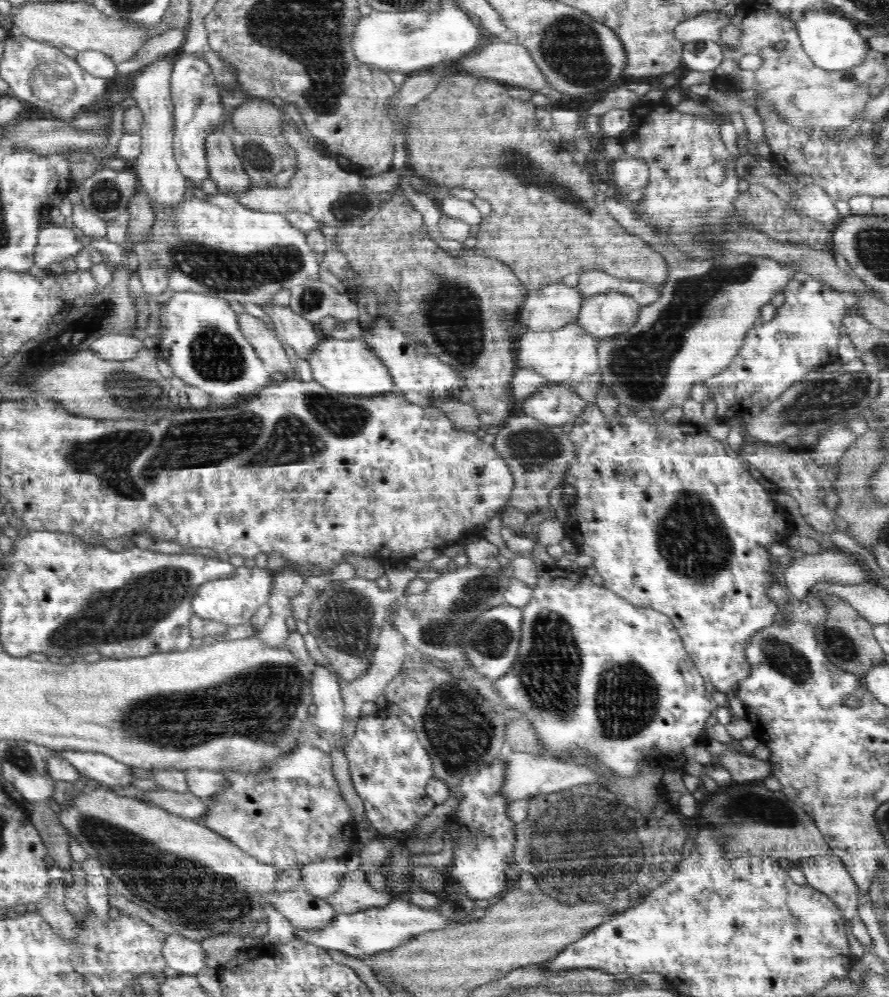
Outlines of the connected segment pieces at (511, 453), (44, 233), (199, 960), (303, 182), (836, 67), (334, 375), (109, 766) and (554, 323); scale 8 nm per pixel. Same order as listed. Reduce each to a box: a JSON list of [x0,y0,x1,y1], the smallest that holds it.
[[493,416,576,514],[35,223,84,269],[162,933,206,975],[240,129,381,228],[796,9,870,71],[307,338,398,396],[58,750,137,788],[516,281,585,334]]

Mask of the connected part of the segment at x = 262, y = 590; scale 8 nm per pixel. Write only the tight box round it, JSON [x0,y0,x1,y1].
[191,566,273,628]

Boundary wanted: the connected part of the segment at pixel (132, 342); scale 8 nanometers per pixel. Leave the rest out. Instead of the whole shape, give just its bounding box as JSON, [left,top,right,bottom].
[91,334,142,361]

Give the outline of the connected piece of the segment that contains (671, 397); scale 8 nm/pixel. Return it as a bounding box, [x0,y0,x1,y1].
[598,194,796,414]

